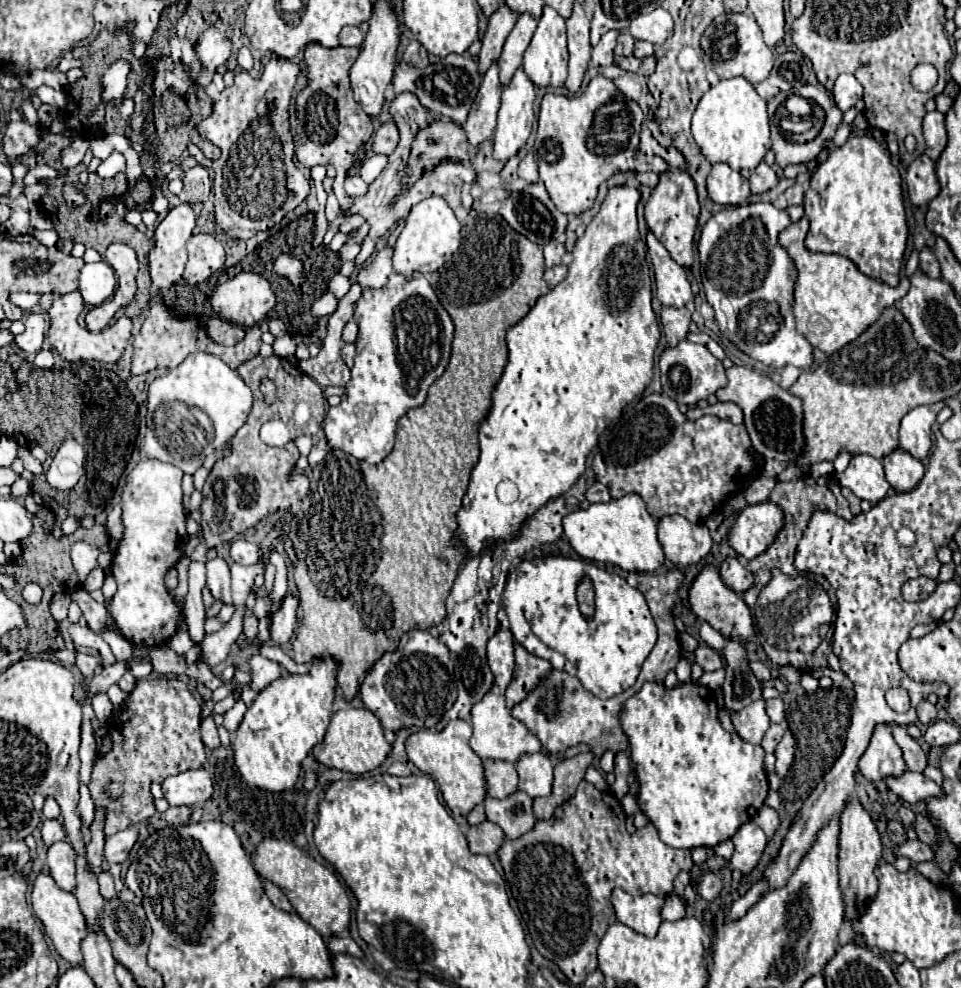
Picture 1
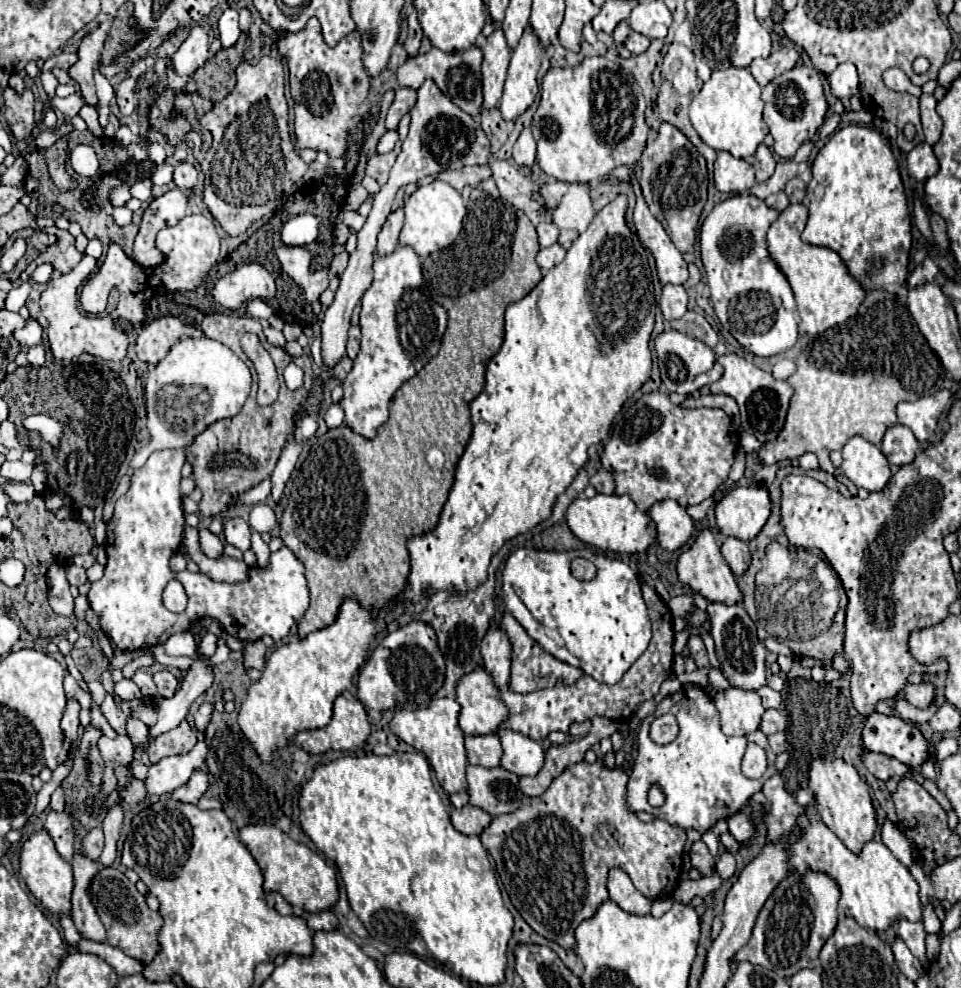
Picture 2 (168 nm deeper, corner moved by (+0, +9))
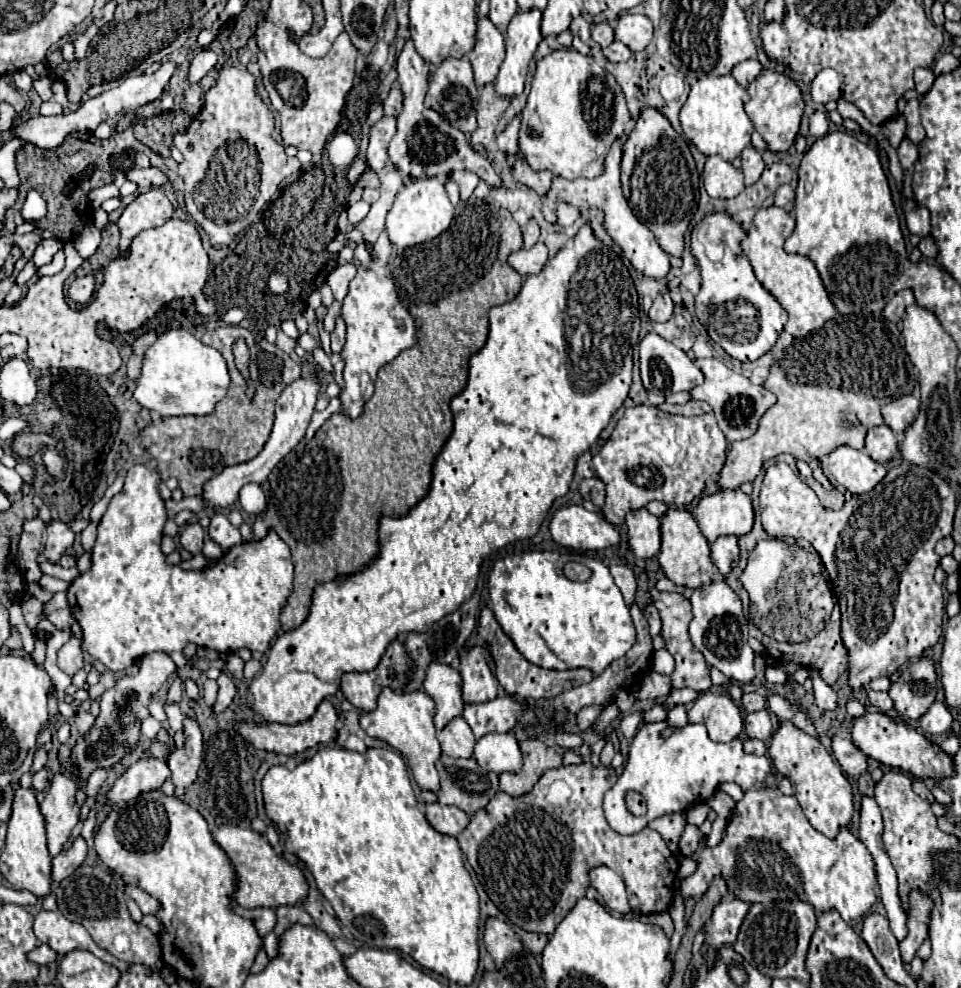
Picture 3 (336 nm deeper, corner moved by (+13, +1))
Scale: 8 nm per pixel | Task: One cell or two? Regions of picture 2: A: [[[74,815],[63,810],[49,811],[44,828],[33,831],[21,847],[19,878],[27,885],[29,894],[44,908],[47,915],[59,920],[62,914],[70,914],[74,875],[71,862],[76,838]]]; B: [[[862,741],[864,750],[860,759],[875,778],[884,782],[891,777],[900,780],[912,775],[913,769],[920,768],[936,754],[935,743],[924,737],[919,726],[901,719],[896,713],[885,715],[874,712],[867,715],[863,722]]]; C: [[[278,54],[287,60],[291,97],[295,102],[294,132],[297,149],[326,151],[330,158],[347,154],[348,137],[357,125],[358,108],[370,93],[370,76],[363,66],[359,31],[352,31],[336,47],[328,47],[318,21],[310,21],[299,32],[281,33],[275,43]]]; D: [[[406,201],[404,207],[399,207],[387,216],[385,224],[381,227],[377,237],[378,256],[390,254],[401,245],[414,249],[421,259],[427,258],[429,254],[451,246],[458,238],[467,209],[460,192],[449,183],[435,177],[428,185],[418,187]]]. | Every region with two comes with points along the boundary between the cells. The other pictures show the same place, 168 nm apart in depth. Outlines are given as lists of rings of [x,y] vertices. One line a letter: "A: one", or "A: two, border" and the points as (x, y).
A: two, border (44, 827), (52, 838), (54, 848), (69, 862)
B: two, border (864, 748), (893, 756), (912, 770)
C: one
D: two, border (404, 207), (403, 221), (397, 240), (398, 244)

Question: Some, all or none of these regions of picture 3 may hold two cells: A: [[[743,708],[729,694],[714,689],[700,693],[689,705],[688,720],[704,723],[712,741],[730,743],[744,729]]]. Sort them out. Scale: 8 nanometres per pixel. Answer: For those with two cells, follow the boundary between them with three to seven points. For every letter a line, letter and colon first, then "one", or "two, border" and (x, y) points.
A: one

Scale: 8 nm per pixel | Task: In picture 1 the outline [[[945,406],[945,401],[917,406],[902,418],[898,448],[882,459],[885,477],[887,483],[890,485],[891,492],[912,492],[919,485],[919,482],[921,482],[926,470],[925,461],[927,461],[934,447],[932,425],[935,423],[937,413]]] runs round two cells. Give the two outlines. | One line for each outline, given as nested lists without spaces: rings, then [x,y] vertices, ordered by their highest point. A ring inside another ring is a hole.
[[[939,401],[917,406],[907,413],[900,423],[898,448],[917,460],[927,461],[934,447],[932,425],[945,406],[945,401]]]
[[[900,448],[883,457],[882,463],[887,483],[894,493],[912,492],[925,475],[925,462],[913,458]]]

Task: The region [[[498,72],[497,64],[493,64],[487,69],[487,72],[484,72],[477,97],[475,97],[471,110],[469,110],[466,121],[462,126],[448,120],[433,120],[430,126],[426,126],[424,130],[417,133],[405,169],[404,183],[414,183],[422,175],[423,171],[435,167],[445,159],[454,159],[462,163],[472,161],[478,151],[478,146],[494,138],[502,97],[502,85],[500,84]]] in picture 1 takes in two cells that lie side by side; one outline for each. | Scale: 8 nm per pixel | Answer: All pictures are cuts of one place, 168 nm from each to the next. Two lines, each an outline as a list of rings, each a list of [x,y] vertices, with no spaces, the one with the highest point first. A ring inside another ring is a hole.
[[[493,64],[487,72],[484,72],[477,97],[462,125],[467,141],[474,148],[494,138],[502,97],[502,85],[498,72],[497,64]]]
[[[433,120],[430,126],[417,133],[405,169],[404,183],[414,183],[423,171],[445,159],[466,163],[474,159],[478,148],[467,141],[462,126],[448,120]]]

